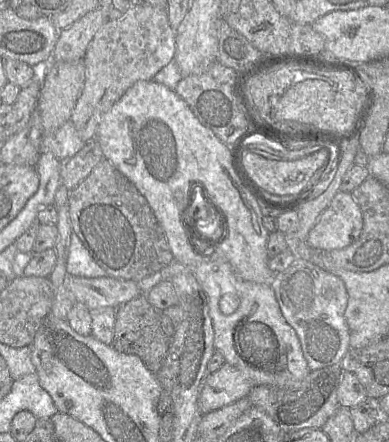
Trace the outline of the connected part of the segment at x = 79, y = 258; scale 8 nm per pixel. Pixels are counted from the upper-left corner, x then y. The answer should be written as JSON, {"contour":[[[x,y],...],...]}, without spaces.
{"contour":[[[73,231],[71,233],[71,243],[66,268],[68,273],[72,276],[85,278],[108,276],[107,272],[95,262],[90,252]]]}

